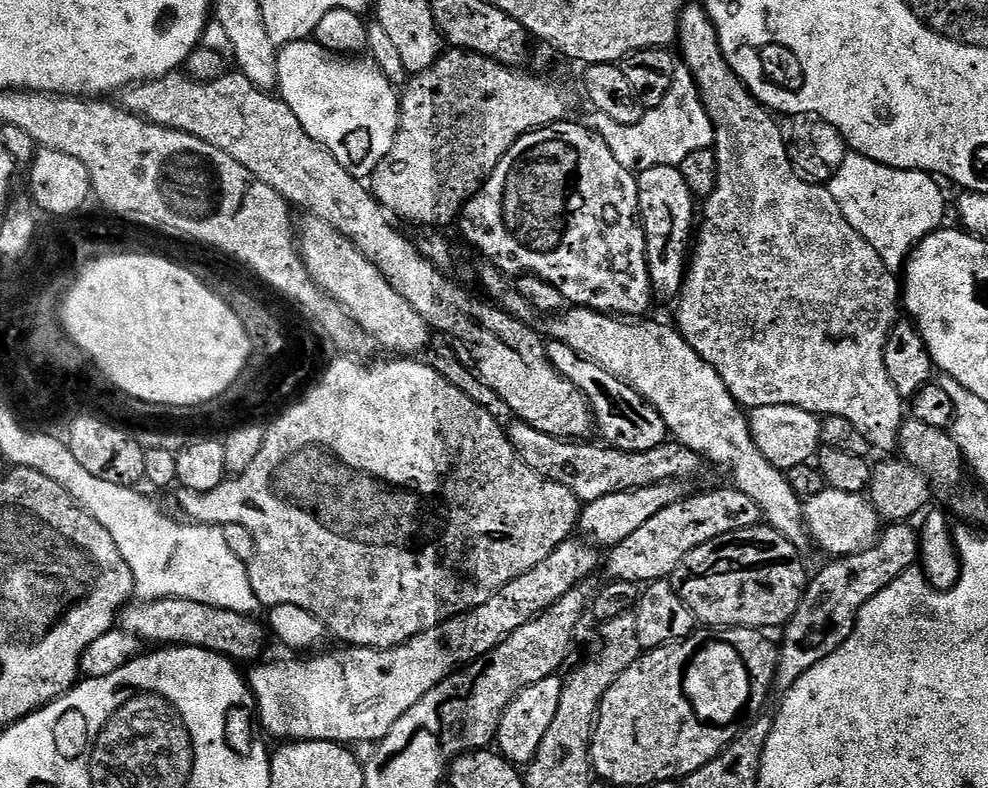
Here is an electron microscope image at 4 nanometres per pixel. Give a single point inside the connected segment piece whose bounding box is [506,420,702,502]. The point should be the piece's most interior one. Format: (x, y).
(590, 472)

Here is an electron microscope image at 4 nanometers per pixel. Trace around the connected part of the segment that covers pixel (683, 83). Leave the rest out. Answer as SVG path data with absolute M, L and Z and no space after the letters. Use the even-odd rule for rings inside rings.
M677 66L674 70L674 82L670 86L670 94L658 102L658 106L647 109L642 118L633 124L619 124L610 118L610 114L593 111L590 127L597 136L610 146L610 154L626 166L634 174L650 170L654 166L679 166L686 154L694 154L694 150L712 148L716 143L716 135L712 129L712 119L706 114L700 91L696 88L690 70Z

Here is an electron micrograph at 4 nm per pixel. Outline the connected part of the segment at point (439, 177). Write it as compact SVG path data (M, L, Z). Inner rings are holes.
M452 48L445 51L440 59L434 62L426 70L415 73L408 83L403 85L403 95L400 96L400 125L394 138L394 146L390 146L390 154L378 162L378 166L372 171L370 177L370 191L375 196L377 202L383 208L387 208L393 217L405 220L408 224L421 224L424 230L432 230L435 224L448 224L457 219L464 210L464 205L468 203L473 194L483 186L490 178L490 174L502 162L502 158L528 132L533 132L539 128L544 128L547 124L559 124L565 119L568 112L568 100L564 97L564 92L556 84L551 84L548 80L543 80L540 76L531 76L528 72L520 72L519 67L499 64L497 60L492 60L489 56L483 56L477 52L468 52L465 48Z

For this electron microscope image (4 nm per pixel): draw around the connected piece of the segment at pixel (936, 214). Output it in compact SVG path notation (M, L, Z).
M848 154L826 187L834 194L838 210L846 214L846 222L878 250L878 258L882 258L888 268L900 270L922 238L945 223L944 192L940 184L937 177L927 172L898 170L865 156Z

